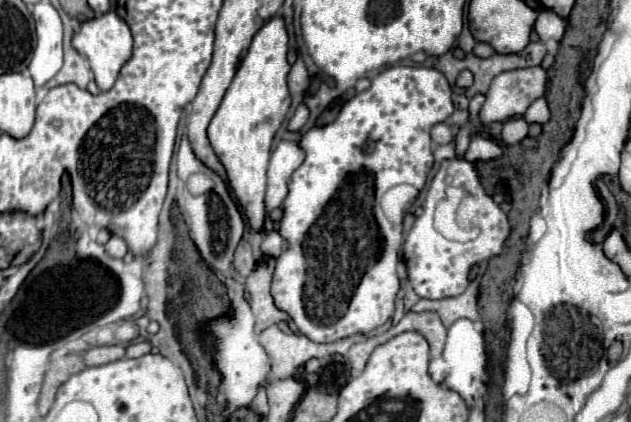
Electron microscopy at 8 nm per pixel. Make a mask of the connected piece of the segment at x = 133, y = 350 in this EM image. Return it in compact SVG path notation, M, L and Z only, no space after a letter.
M140 341L140 343L130 343L126 347L126 357L142 357L146 353L152 351L152 345L146 343L146 341Z

